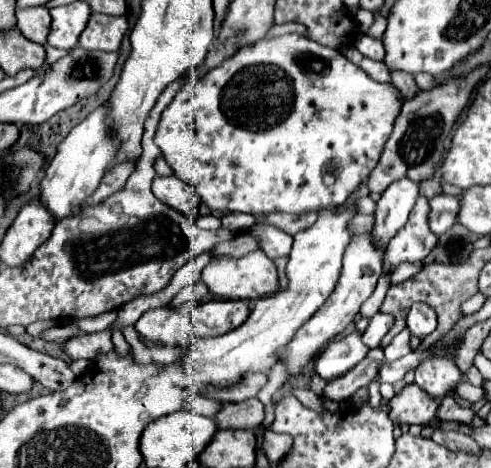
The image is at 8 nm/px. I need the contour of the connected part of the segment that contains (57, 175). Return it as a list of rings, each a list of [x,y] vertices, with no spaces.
[[[105,105],[97,107],[77,127],[71,129],[71,133],[59,145],[55,157],[51,159],[51,165],[45,171],[45,177],[39,183],[39,201],[55,221],[79,213],[87,197],[91,197],[99,187],[107,165],[115,157],[115,149],[117,145],[105,129]]]

